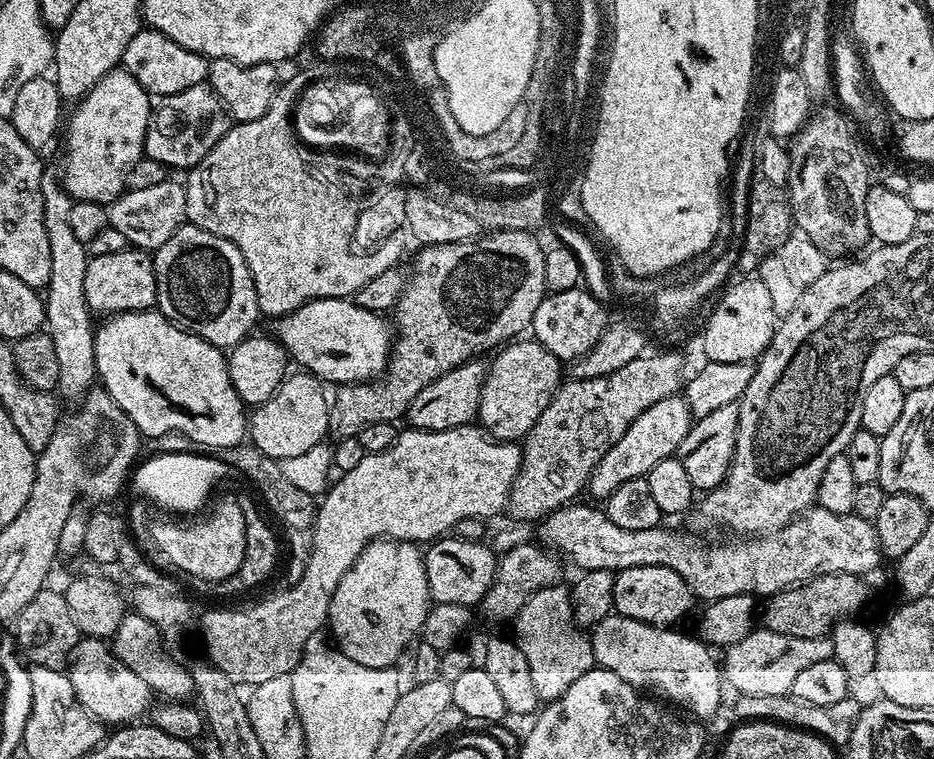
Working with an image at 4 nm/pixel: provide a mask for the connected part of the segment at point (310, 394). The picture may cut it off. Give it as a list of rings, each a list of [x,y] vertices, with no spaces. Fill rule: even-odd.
[[[303,370],[294,372],[285,375],[276,392],[268,400],[251,409],[246,429],[251,444],[275,461],[292,458],[310,450],[315,444],[321,443],[325,439],[324,435],[329,435],[330,432],[328,422],[330,400],[327,395],[324,397],[325,385],[311,372]]]

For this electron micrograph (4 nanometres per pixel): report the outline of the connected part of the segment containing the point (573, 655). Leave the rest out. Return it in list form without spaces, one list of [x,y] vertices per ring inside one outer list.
[[[557,582],[550,588],[533,592],[514,617],[514,639],[522,654],[526,654],[534,690],[538,690],[541,702],[551,702],[566,694],[566,690],[570,690],[570,686],[574,686],[574,682],[578,682],[578,678],[582,678],[582,674],[589,672],[597,663],[591,639],[583,636],[584,632],[573,612],[573,593],[562,585]]]

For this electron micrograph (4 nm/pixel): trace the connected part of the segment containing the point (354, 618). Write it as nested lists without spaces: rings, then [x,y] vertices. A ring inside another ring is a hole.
[[[373,540],[364,547],[362,554],[358,554],[354,566],[350,566],[350,570],[346,570],[346,574],[338,582],[328,607],[327,627],[332,628],[331,639],[335,647],[346,654],[346,658],[354,658],[354,662],[361,666],[391,668],[397,663],[395,660],[403,654],[404,647],[412,639],[411,644],[417,639],[428,617],[430,597],[424,552],[416,548],[419,547],[411,540]]]

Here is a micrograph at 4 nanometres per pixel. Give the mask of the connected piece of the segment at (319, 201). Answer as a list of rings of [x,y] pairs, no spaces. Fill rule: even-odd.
[[[266,110],[262,118],[233,123],[210,154],[187,169],[188,180],[183,181],[183,186],[187,223],[218,234],[238,246],[254,278],[261,313],[265,317],[279,318],[312,300],[352,296],[348,288],[336,288],[332,272],[348,260],[348,228],[352,228],[355,214],[349,207],[348,192],[335,188],[314,171],[310,160],[304,157],[305,149],[295,132],[288,136],[288,144],[256,144],[256,124],[260,124],[260,136],[280,136],[280,140],[284,140],[280,120],[268,120],[268,116],[276,116],[276,112]]]

